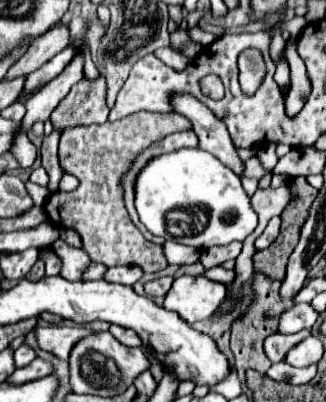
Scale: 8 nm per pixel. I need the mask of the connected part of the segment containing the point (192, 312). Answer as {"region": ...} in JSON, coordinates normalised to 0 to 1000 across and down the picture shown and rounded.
{"region":[[[558,684],[534,694],[534,709],[509,734],[503,764],[515,774],[540,774],[571,803],[589,808],[601,799],[650,789],[693,744],[693,734],[699,719],[687,704],[644,699],[626,684]]]}

